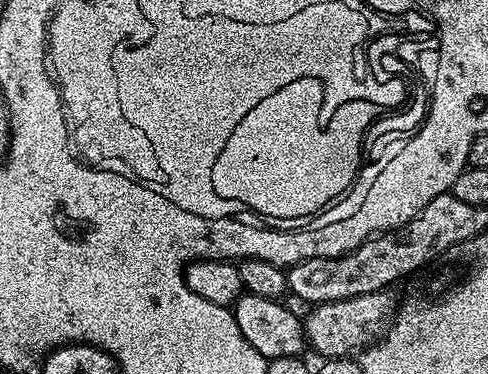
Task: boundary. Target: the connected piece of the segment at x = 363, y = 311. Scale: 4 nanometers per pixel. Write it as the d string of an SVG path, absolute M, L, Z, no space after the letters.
M393 291L360 294L359 297L342 301L330 301L327 304L315 304L304 316L305 336L307 345L319 352L319 357L350 356L358 354L367 346L379 339L384 325L396 311Z

